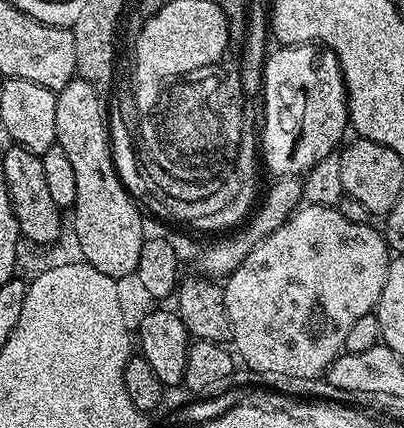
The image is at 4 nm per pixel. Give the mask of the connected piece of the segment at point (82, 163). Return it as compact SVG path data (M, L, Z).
M73 79L58 90L54 111L56 144L66 151L78 182L78 199L71 216L76 241L80 244L79 256L89 265L98 267L102 275L131 278L138 267L138 255L142 255L146 232L140 218L141 206L124 188L116 171L109 114L105 98L103 101L100 97L103 97L101 90L79 79Z

